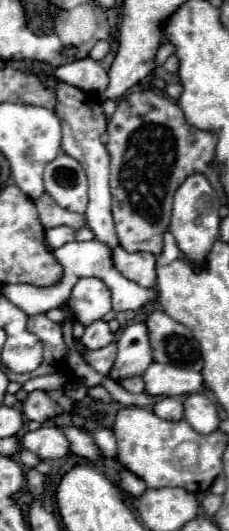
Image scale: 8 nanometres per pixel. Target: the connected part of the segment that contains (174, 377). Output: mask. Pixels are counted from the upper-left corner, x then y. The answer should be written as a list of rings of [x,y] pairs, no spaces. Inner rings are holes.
[[[151,363],[143,373],[145,377],[145,393],[149,395],[187,395],[205,389],[205,379],[197,371],[181,369],[175,365]]]

